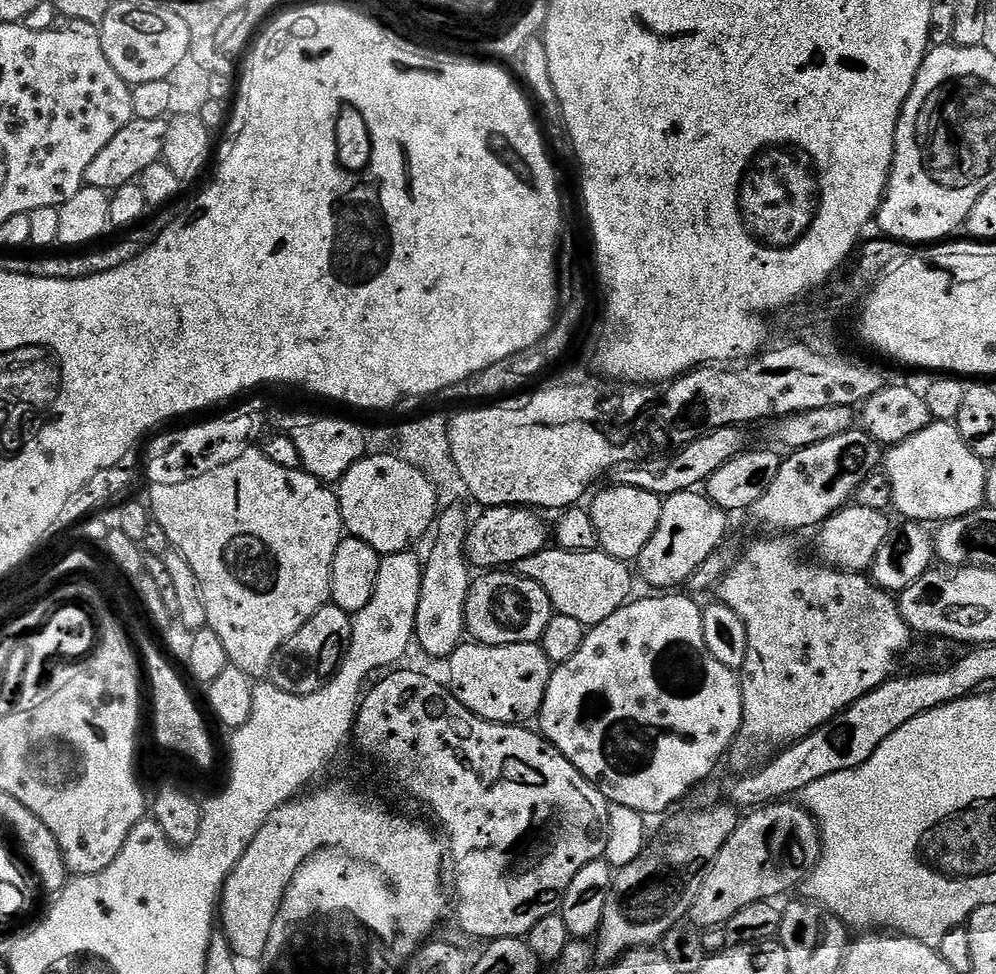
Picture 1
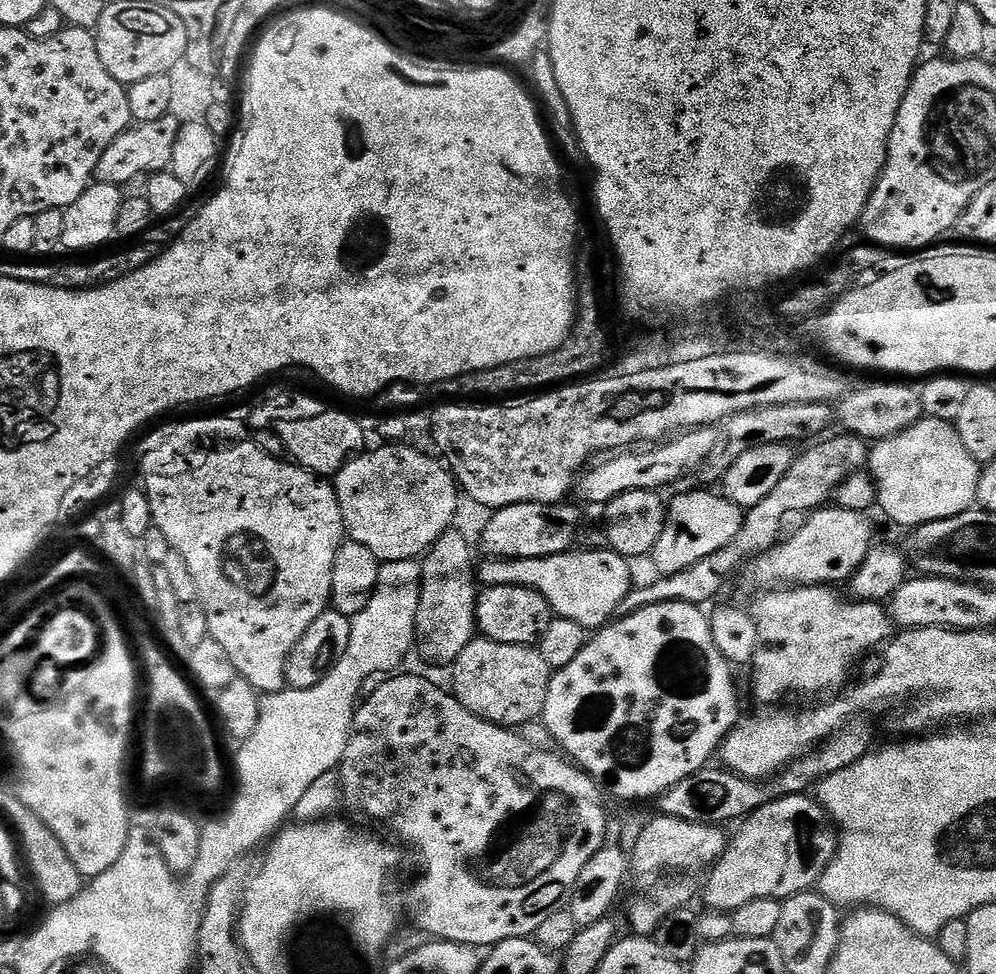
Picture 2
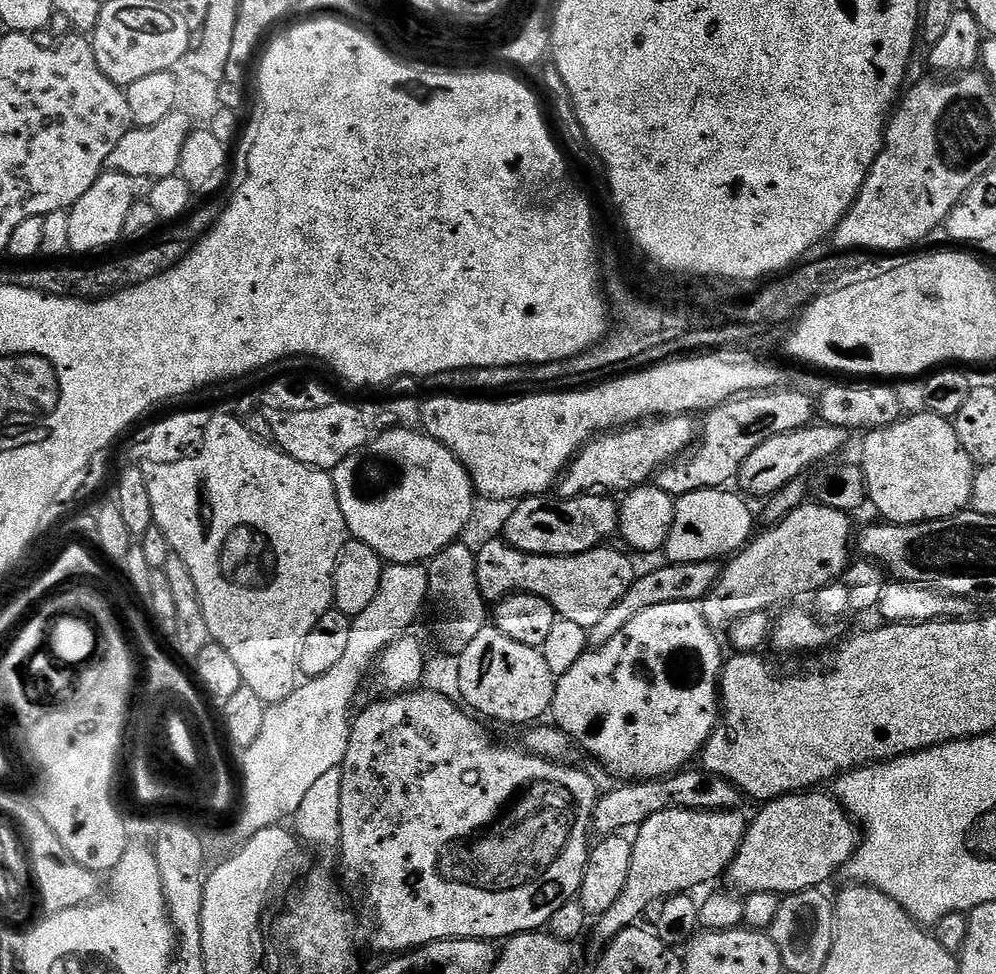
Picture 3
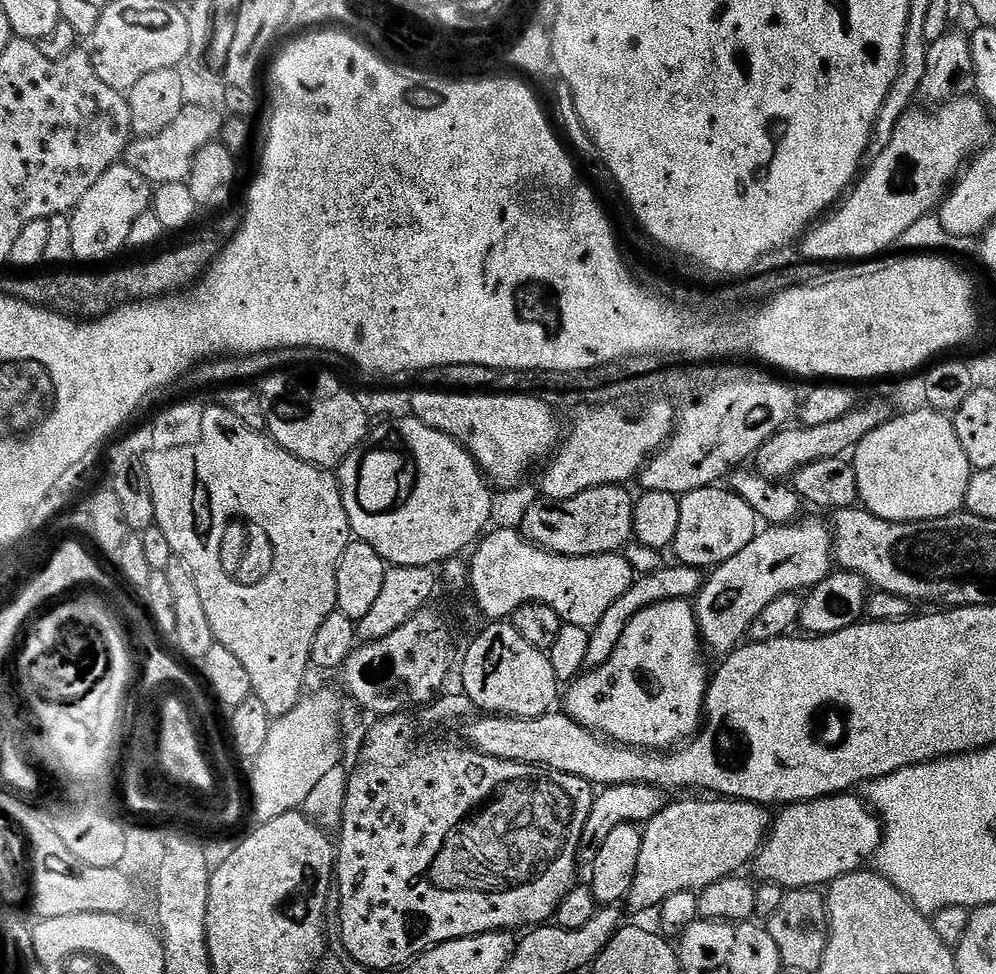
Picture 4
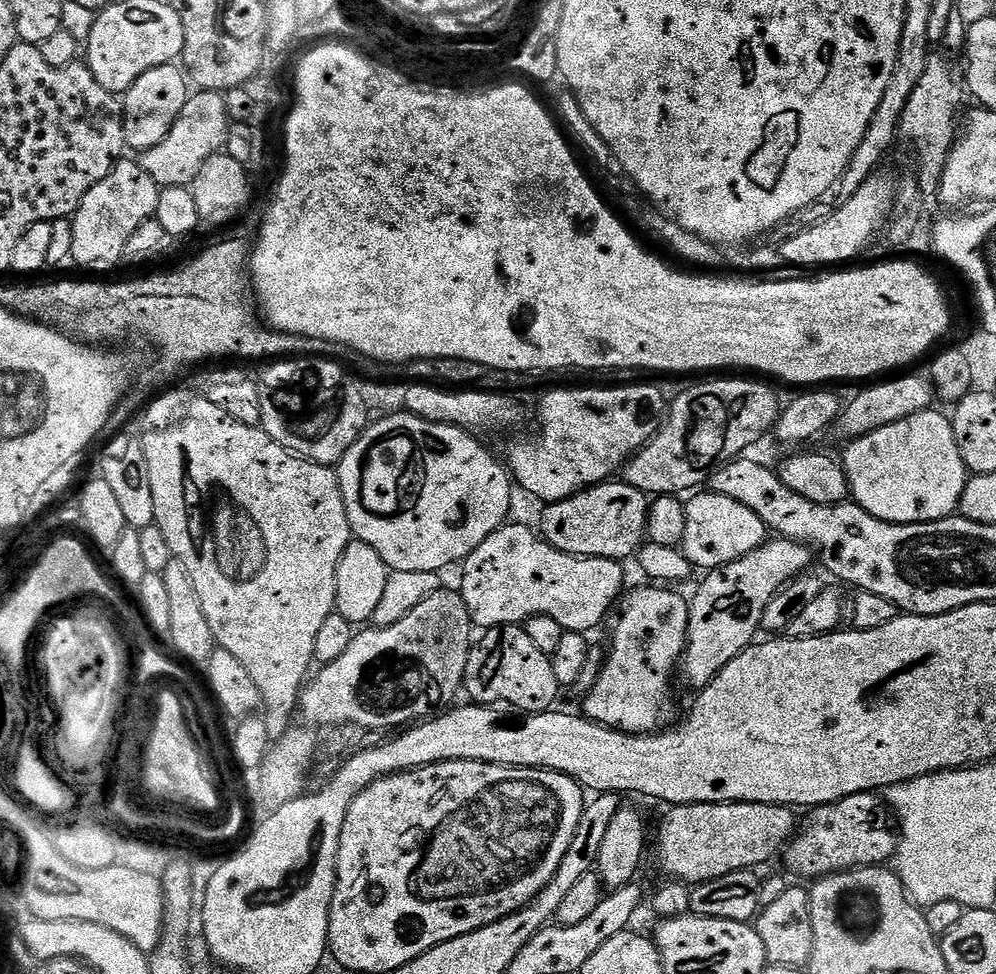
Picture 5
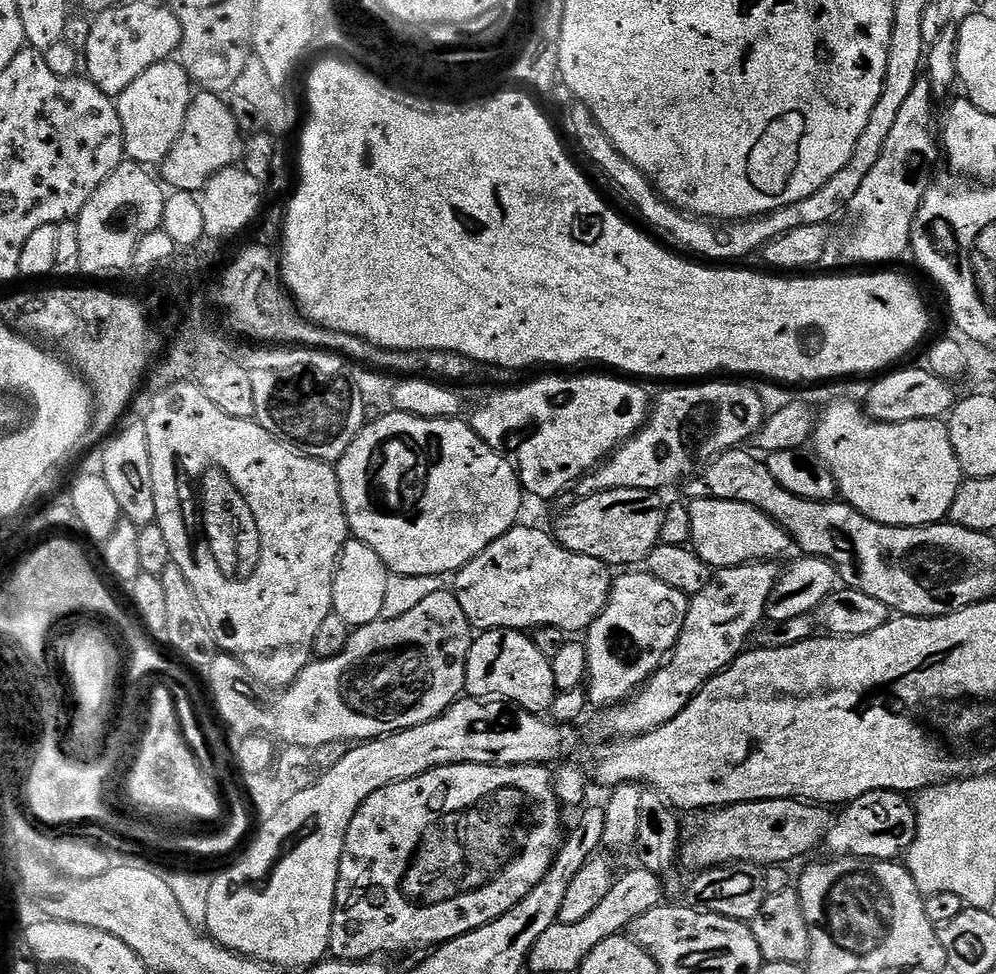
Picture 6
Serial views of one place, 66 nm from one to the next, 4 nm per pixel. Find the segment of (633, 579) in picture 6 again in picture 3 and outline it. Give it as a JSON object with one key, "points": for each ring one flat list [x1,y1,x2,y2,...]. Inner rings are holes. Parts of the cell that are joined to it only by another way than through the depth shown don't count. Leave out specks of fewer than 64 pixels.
{"points":[[666,602,666,606,650,606,650,610,642,610,606,646,589,650,584,653,566,674,559,676,556,682,556,693,552,699,550,716,555,727,560,728,572,740,573,745,585,748,606,771,612,776,617,776,620,782,637,782,639,780,659,780,671,776,681,770,687,769,692,760,704,751,704,744,712,737,713,730,722,716,720,706,720,674,724,667,725,657,720,656,720,644,716,641,717,633,708,625,704,617,704,610,700,604,690,602]]}

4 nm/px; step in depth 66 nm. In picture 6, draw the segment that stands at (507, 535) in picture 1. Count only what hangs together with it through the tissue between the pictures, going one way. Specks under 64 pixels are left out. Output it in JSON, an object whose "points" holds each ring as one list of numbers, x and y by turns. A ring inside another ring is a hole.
{"points":[[606,490,579,497,560,517,555,517,550,531,566,550,598,558,598,562,615,566,640,566,647,561,650,550,660,543,665,501,661,493,650,490]]}

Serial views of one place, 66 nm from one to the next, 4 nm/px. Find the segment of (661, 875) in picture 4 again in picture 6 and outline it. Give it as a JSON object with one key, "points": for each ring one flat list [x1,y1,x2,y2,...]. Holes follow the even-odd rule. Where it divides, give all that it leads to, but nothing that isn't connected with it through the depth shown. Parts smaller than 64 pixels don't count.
{"points":[[759,800,753,804,730,804,726,808,705,811,696,820,692,829,685,831,682,843,679,845,678,856,683,867,696,868,692,870,703,870,705,868,717,868,723,864,755,864,767,866,770,864,791,865,791,860,804,856,807,852,815,850,816,846,827,837,830,827,829,809,817,806,803,800]]}

